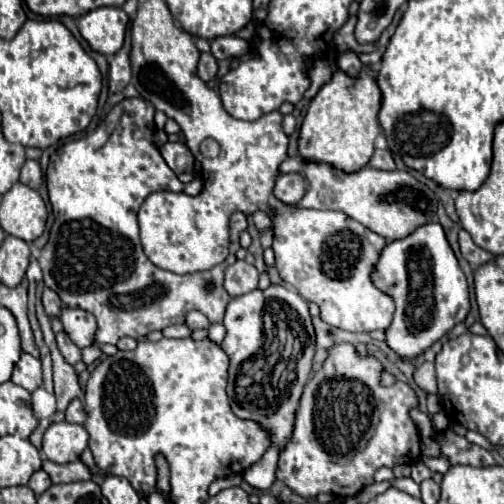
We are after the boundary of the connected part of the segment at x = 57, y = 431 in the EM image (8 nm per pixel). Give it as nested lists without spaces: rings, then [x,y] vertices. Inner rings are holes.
[[[52,423],[44,433],[42,453],[54,463],[72,463],[80,459],[80,453],[88,445],[88,433],[82,425]]]

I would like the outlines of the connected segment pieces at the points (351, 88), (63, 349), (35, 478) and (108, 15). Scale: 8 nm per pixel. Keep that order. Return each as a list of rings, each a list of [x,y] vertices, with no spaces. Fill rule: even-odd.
[[[362,65],[356,79],[336,69],[328,83],[320,87],[310,101],[308,113],[300,129],[298,151],[312,161],[332,163],[342,171],[356,171],[366,165],[374,153],[374,139],[380,133],[378,111],[382,103],[382,91],[376,83],[376,73],[370,73],[370,65]]]
[[[60,331],[60,333],[56,335],[56,341],[58,341],[58,349],[60,349],[60,353],[64,355],[64,359],[66,359],[70,365],[76,365],[76,363],[82,359],[80,349],[70,341],[70,337],[68,337],[64,331]]]
[[[40,469],[40,471],[36,471],[34,475],[32,475],[32,479],[30,479],[30,483],[28,483],[28,487],[34,491],[34,495],[38,497],[38,495],[42,495],[48,487],[52,485],[52,481],[50,481],[50,477]]]
[[[98,7],[78,19],[80,35],[92,51],[102,55],[114,55],[122,47],[126,25],[128,15],[120,7]]]

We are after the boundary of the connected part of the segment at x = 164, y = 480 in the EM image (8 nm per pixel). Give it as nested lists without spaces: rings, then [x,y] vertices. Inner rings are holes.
[[[156,455],[156,469],[158,469],[158,491],[162,495],[168,495],[168,479],[170,479],[170,467],[168,467],[168,461],[164,459],[164,455]]]

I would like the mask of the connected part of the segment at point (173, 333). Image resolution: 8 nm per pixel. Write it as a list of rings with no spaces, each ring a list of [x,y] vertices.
[[[172,325],[172,327],[166,327],[162,333],[164,333],[164,337],[184,339],[184,337],[190,337],[192,335],[192,329],[188,325]]]

